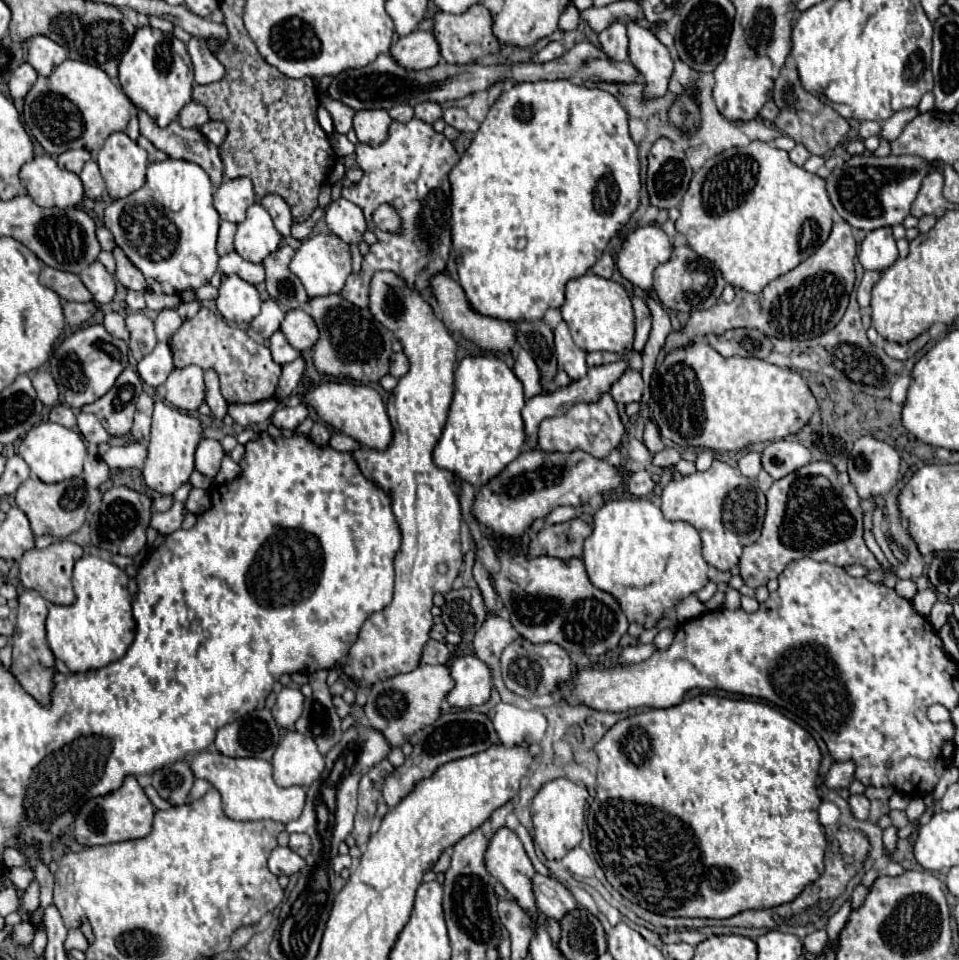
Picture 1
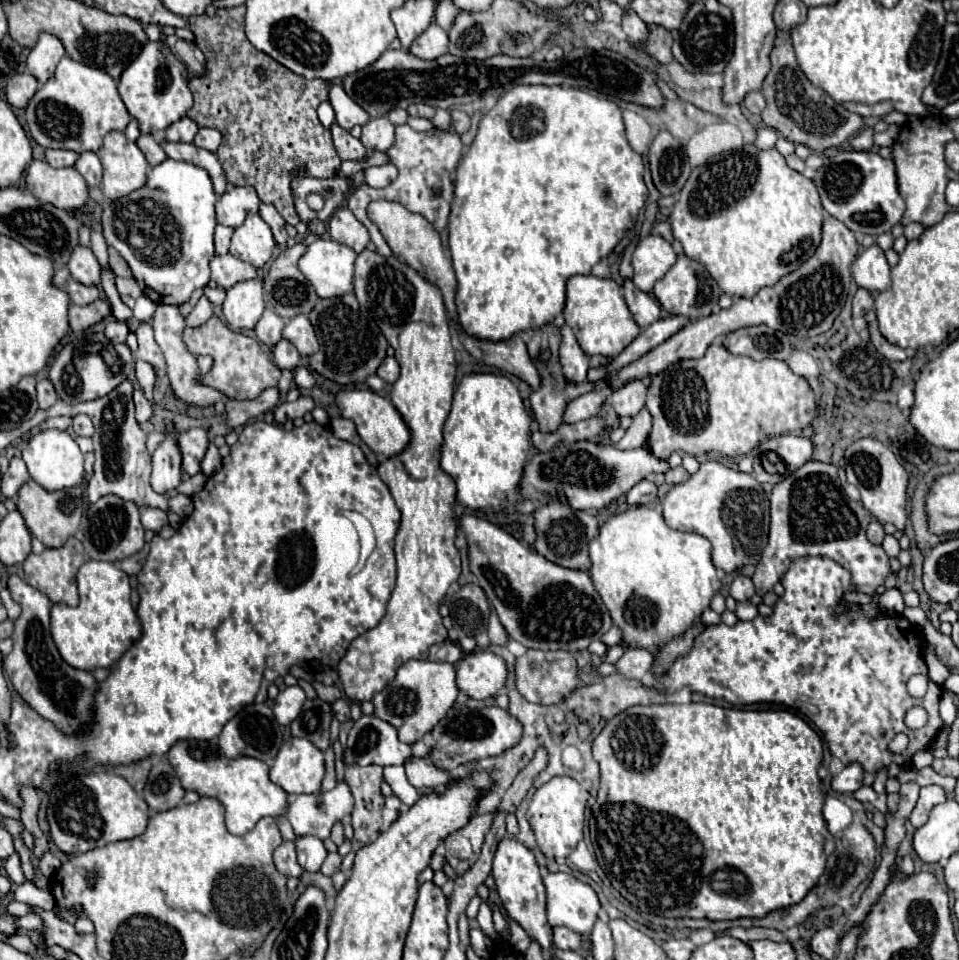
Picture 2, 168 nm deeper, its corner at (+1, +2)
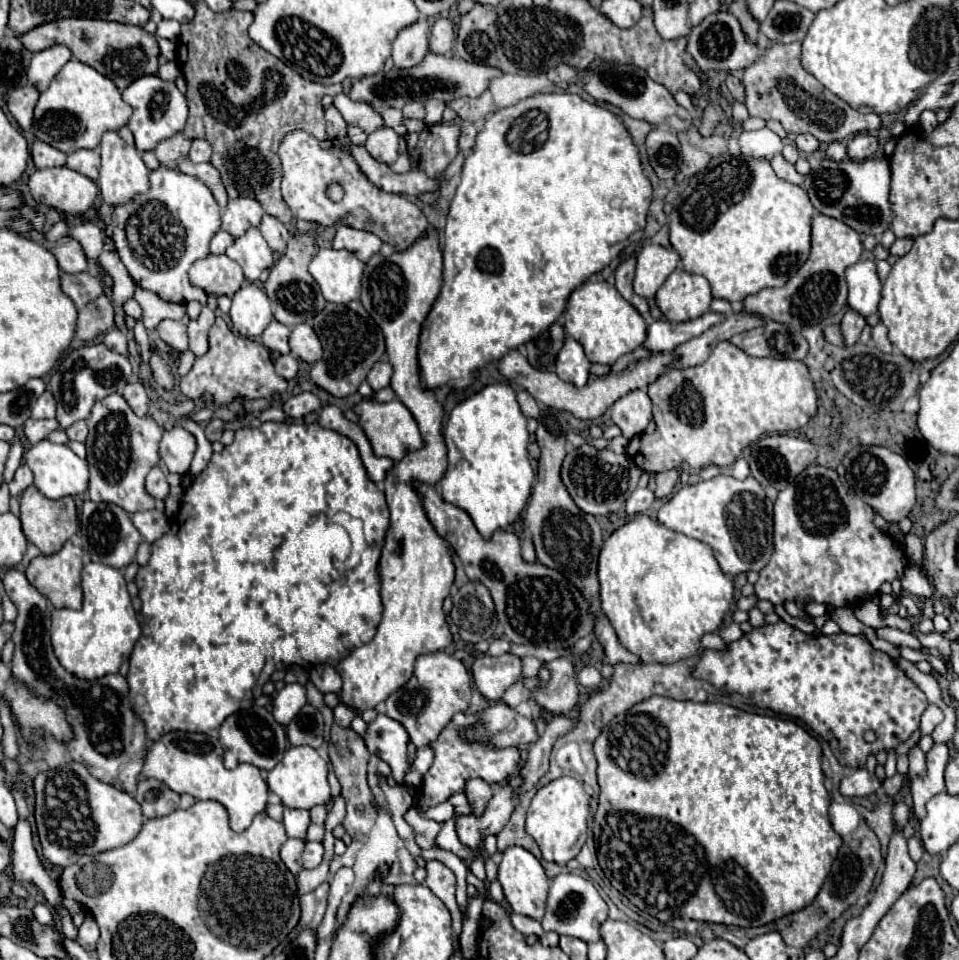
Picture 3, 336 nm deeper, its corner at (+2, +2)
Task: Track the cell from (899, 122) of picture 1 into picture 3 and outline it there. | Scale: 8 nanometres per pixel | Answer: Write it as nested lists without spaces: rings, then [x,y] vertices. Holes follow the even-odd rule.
[[[870,132],[856,134],[848,142],[848,156],[852,160],[862,160],[862,156],[874,156],[876,150],[878,150],[878,138],[872,136]]]

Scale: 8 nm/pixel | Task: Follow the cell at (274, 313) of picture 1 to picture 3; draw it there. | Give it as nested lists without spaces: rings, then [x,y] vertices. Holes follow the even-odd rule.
[[[272,320],[272,324],[268,324],[268,328],[262,332],[260,340],[272,352],[288,354],[290,352],[290,348],[288,348],[288,336],[290,336],[290,328],[280,324],[278,320]]]

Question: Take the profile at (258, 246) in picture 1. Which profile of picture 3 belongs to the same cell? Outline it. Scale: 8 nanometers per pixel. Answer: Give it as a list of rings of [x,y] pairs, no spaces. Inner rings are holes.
[[[250,228],[244,236],[236,238],[234,244],[226,250],[226,256],[242,266],[244,276],[250,282],[258,280],[262,270],[270,268],[274,262],[274,252],[258,228]]]

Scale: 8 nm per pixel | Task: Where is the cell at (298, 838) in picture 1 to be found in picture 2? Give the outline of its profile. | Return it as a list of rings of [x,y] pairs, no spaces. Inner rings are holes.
[[[303,836],[303,838],[297,838],[295,844],[297,844],[297,856],[299,856],[301,868],[307,872],[319,872],[323,860],[327,858],[327,850],[323,842],[315,836]]]

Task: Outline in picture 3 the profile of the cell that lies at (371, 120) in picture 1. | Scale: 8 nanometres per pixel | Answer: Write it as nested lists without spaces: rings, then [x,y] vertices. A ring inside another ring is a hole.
[[[388,126],[370,132],[364,146],[378,162],[392,164],[398,158],[398,134]]]

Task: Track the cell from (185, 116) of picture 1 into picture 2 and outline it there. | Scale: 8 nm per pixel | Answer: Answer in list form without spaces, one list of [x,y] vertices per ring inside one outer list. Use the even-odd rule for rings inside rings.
[[[187,116],[181,118],[177,124],[171,124],[165,134],[163,140],[165,142],[193,142],[193,136],[197,134],[197,124],[193,124],[193,120],[189,120]]]

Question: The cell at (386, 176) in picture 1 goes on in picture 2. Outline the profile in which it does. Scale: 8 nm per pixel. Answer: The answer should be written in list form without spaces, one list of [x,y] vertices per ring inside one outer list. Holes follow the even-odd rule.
[[[401,124],[395,128],[395,144],[391,146],[391,150],[387,150],[387,156],[391,164],[399,168],[397,180],[379,190],[363,184],[355,192],[351,192],[347,200],[349,210],[357,216],[361,224],[365,224],[365,228],[371,234],[371,242],[377,246],[377,252],[381,256],[393,256],[393,254],[387,242],[383,240],[381,232],[377,230],[377,226],[367,218],[367,212],[365,212],[367,204],[373,200],[401,202],[407,210],[425,216],[437,228],[437,232],[441,232],[447,226],[447,218],[449,218],[449,208],[453,200],[453,178],[455,178],[457,164],[461,160],[461,150],[463,150],[463,144],[457,132],[447,132],[447,130],[437,130],[437,128],[429,132],[415,132],[407,124]]]

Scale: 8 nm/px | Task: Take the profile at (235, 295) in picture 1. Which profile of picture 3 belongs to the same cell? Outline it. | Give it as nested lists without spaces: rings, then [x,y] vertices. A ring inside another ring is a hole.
[[[254,282],[244,284],[232,296],[230,318],[232,318],[234,328],[242,336],[246,336],[246,338],[260,336],[264,332],[264,328],[272,320],[270,300],[268,300],[266,292],[258,284],[254,284]]]

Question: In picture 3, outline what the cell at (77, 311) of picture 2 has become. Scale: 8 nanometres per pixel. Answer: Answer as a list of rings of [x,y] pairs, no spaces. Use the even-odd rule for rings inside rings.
[[[100,296],[92,300],[92,304],[86,304],[78,312],[76,320],[76,336],[80,340],[92,340],[98,334],[106,332],[108,328],[114,326],[114,310],[112,302],[106,296]]]

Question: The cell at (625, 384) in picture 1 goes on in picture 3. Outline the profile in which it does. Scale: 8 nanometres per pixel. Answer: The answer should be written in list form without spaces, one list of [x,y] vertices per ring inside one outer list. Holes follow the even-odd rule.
[[[632,390],[612,404],[610,414],[614,424],[620,426],[624,436],[630,440],[632,436],[644,432],[644,428],[652,420],[650,396],[644,390]]]

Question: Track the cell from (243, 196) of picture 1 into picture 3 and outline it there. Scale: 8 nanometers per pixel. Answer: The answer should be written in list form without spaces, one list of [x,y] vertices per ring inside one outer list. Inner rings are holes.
[[[236,198],[228,200],[226,210],[222,212],[222,230],[230,232],[234,238],[242,236],[248,228],[258,226],[264,210],[258,200],[252,198]]]

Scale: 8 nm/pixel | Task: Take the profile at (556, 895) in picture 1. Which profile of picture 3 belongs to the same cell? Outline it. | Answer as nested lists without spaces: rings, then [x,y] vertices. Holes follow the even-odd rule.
[[[570,872],[558,874],[556,878],[552,878],[552,886],[550,886],[548,902],[546,902],[546,916],[542,920],[544,932],[552,930],[556,934],[574,936],[584,942],[596,942],[596,940],[600,940],[598,928],[606,918],[608,918],[608,906],[600,898],[598,890],[594,888],[594,884],[590,880],[570,874]]]

